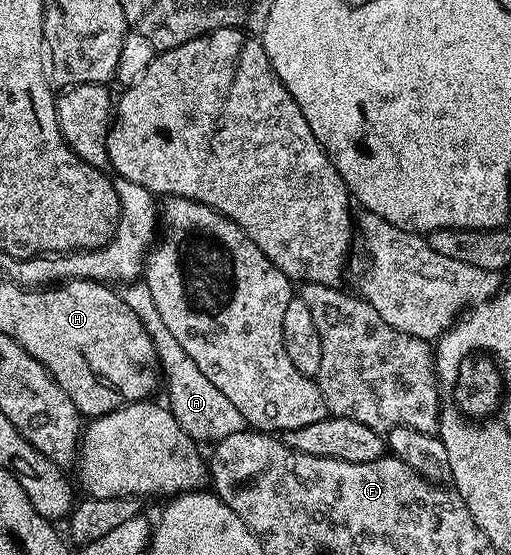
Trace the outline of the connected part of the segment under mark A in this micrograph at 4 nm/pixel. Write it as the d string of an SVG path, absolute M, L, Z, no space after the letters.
M145 280L130 281L125 287L120 289L119 293L125 304L129 306L132 312L137 314L143 329L149 334L154 344L156 361L164 376L165 388L167 384L167 394L169 396L167 407L173 416L177 418L177 422L181 428L189 434L192 440L199 444L205 444L205 442L216 444L221 438L227 438L231 434L244 431L247 426L244 422L244 415L237 410L237 406L234 406L233 402L229 402L229 398L226 398L225 394L221 394L221 390L217 386L213 386L213 382L210 382L209 378L205 378L205 374L198 369L193 358L182 349L181 342L177 341L177 338L173 338L173 334L170 333L169 329L165 326L165 322L162 321L161 314L157 314L157 304L153 300L153 294L150 293L147 282Z

